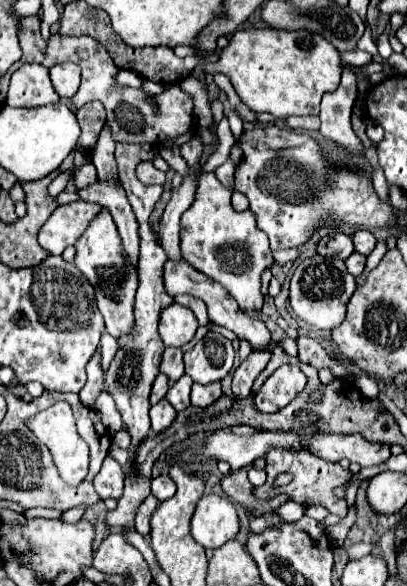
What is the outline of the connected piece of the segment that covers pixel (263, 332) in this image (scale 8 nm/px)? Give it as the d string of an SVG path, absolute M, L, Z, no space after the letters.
M180 258L180 260L168 260L168 262L166 262L166 266L164 266L164 286L166 286L166 292L168 292L170 296L192 294L192 296L200 298L200 300L208 306L210 322L232 330L238 338L246 338L246 340L252 344L254 350L266 350L268 344L272 342L270 332L268 332L268 328L264 326L264 322L246 316L246 312L240 310L240 306L238 306L238 304L234 302L234 298L226 292L226 288L222 288L218 282L210 280L206 274L198 272L196 268L192 268L184 258Z

